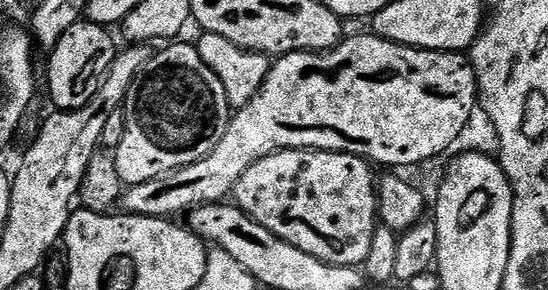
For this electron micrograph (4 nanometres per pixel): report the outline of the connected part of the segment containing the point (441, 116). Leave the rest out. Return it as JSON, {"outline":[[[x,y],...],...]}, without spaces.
{"outline":[[[375,35],[367,36],[345,36],[344,40],[331,51],[322,53],[309,53],[307,51],[303,53],[287,53],[286,56],[279,58],[273,64],[271,71],[269,71],[266,83],[262,83],[260,93],[254,95],[254,99],[250,99],[250,103],[246,103],[246,107],[235,110],[231,114],[228,126],[226,127],[226,135],[222,135],[222,143],[218,143],[218,147],[214,147],[214,151],[210,155],[198,159],[198,163],[190,163],[186,167],[175,169],[166,175],[158,175],[158,179],[150,179],[146,183],[127,186],[119,201],[119,208],[125,214],[133,217],[162,217],[172,219],[177,216],[175,213],[181,213],[181,215],[187,214],[189,211],[195,209],[197,205],[215,205],[223,202],[227,198],[224,196],[227,193],[229,196],[235,190],[238,179],[242,179],[242,175],[246,175],[246,171],[254,163],[258,163],[258,159],[262,159],[266,155],[282,149],[318,149],[325,153],[353,153],[354,156],[365,158],[377,166],[379,166],[378,164],[388,165],[384,167],[420,165],[423,161],[432,161],[439,153],[446,152],[463,135],[464,128],[467,127],[468,120],[472,117],[472,112],[475,109],[477,112],[478,109],[478,86],[476,83],[476,73],[472,70],[471,60],[464,53],[439,53],[438,51],[430,51],[429,49],[412,49],[409,45],[399,45],[393,41],[383,41],[381,37]]]}

